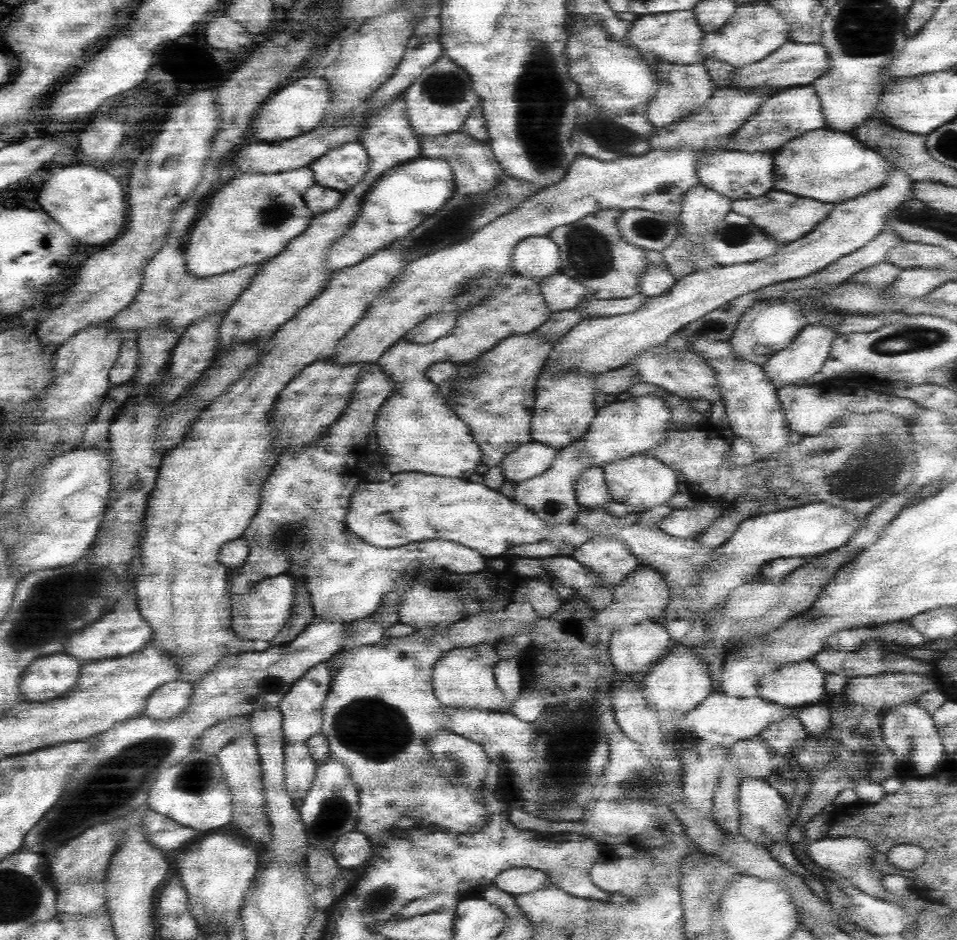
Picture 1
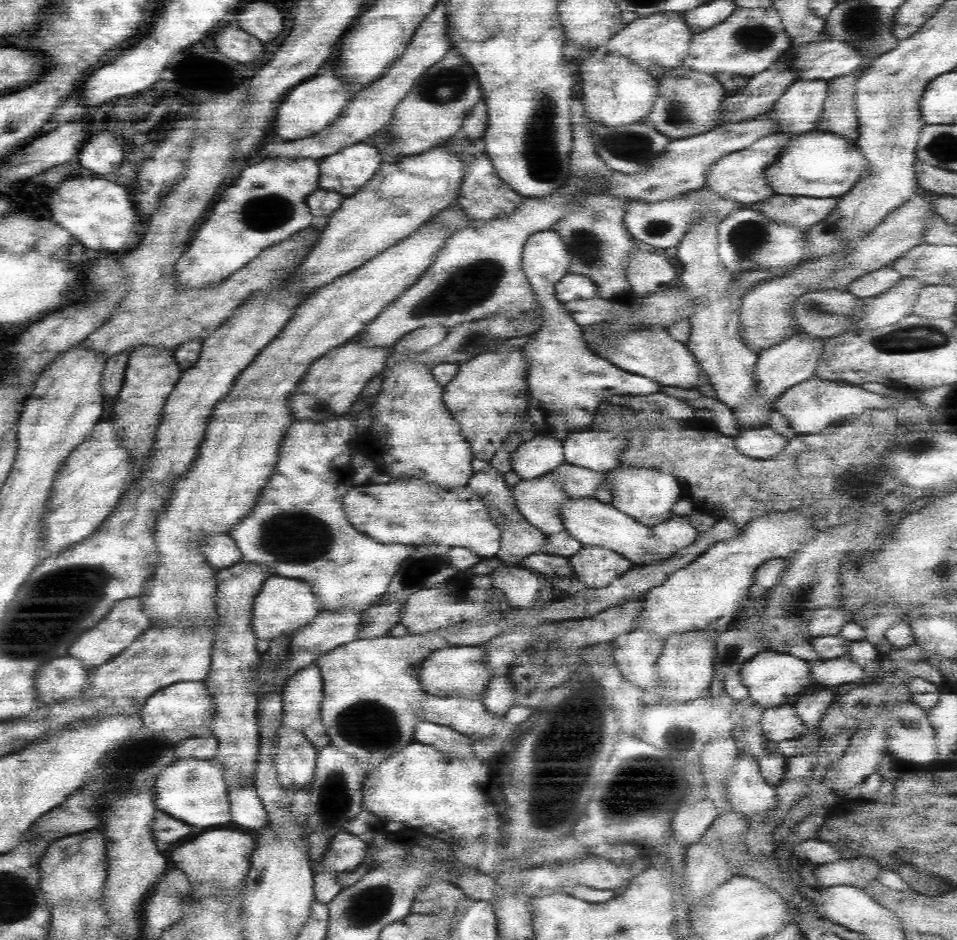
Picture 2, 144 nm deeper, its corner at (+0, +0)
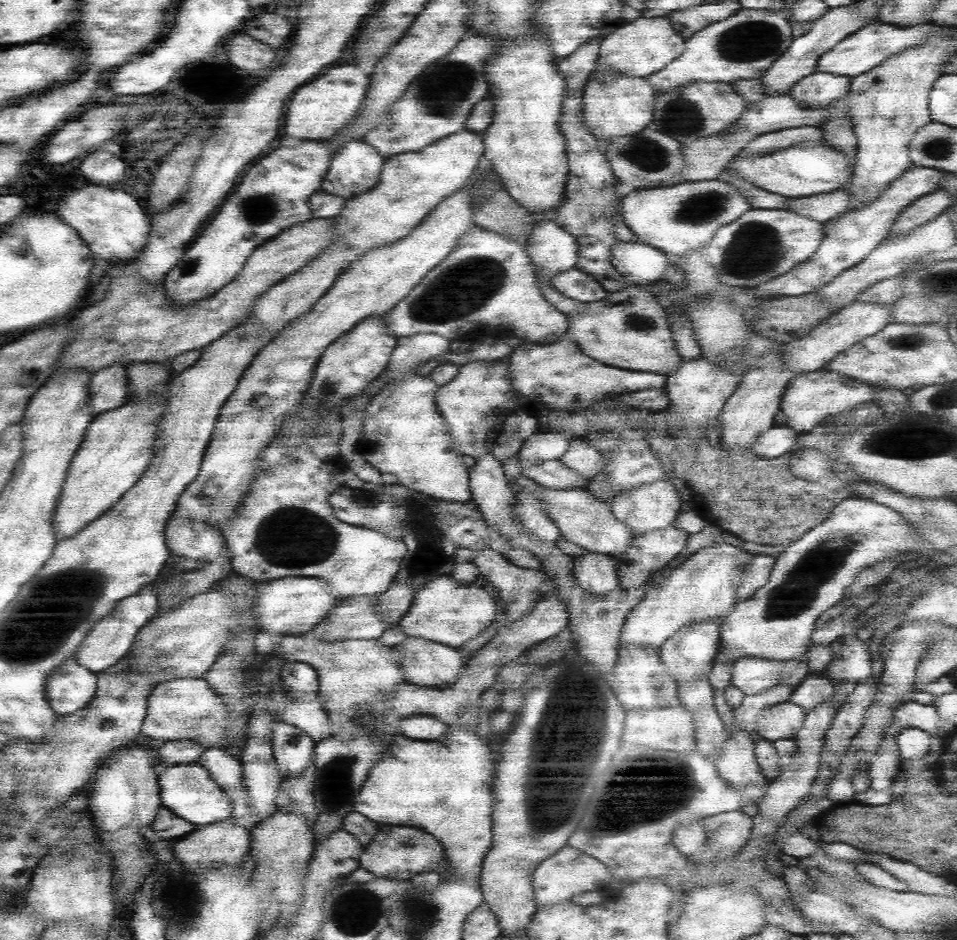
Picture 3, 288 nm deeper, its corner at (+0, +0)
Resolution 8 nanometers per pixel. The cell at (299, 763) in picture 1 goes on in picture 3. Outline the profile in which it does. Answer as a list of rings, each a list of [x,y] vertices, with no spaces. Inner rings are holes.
[[[276,722],[272,730],[272,750],[278,774],[284,780],[298,778],[306,768],[314,764],[312,756],[318,742],[306,736],[300,728],[286,722]]]

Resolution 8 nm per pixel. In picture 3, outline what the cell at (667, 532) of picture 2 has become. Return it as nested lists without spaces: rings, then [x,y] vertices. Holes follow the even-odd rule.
[[[672,524],[666,526],[666,528],[658,528],[658,530],[650,530],[646,534],[642,534],[630,550],[624,550],[624,552],[618,552],[618,554],[612,554],[614,560],[620,560],[620,566],[616,570],[618,574],[618,586],[626,592],[630,588],[640,588],[652,574],[656,574],[660,568],[664,568],[670,560],[674,560],[686,546],[688,546],[688,538],[692,534],[680,530],[680,528],[674,528]]]

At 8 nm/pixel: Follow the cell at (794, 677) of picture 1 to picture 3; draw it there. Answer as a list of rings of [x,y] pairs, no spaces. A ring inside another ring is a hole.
[[[742,658],[734,662],[732,674],[732,686],[742,688],[746,696],[760,694],[778,684],[790,684],[790,678],[796,676],[788,662],[774,658]]]

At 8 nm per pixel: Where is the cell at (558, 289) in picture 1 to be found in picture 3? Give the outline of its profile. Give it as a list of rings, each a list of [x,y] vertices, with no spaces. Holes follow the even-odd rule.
[[[580,270],[560,272],[558,276],[552,278],[552,286],[562,296],[584,302],[584,304],[592,304],[592,302],[600,302],[608,298],[608,292],[594,280],[594,276]]]

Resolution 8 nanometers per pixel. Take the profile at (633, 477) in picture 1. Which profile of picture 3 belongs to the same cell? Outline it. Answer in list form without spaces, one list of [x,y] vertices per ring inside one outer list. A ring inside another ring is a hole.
[[[666,476],[666,478],[658,478],[654,482],[646,482],[640,486],[624,488],[622,492],[614,496],[614,500],[610,502],[610,508],[614,516],[618,516],[618,520],[630,524],[642,536],[650,530],[658,530],[658,528],[666,528],[674,524],[676,516],[682,512],[680,510],[682,504],[684,504],[684,498],[682,494],[678,494],[678,484]]]

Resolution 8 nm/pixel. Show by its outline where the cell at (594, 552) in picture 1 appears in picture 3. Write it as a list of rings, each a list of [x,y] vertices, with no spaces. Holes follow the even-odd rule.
[[[588,552],[584,556],[574,558],[574,578],[580,588],[588,590],[596,598],[606,598],[618,586],[618,570],[620,560],[614,560],[610,554]]]

